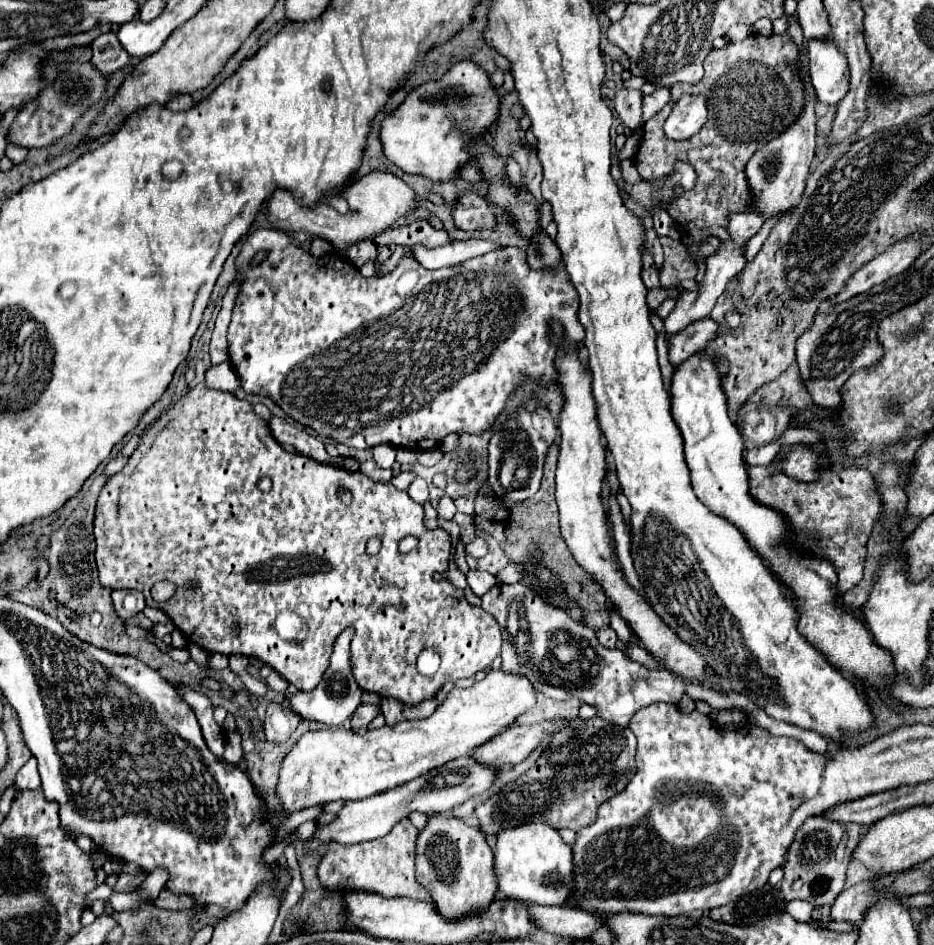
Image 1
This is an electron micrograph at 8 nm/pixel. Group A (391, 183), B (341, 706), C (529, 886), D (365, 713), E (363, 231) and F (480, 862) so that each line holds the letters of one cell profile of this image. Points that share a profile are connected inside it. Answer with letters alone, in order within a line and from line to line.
A E
B
C
D
F

